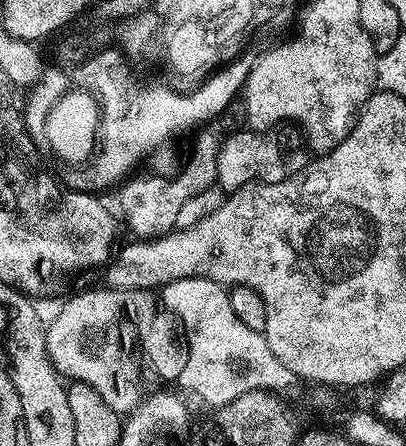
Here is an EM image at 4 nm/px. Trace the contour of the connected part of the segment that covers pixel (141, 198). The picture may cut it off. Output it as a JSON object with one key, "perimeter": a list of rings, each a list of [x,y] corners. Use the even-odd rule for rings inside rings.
{"perimeter":[[[201,132],[194,138],[176,176],[132,175],[122,183],[118,189],[119,204],[130,228],[137,233],[134,235],[153,238],[170,233],[176,227],[177,215],[183,205],[216,183],[220,145],[220,139],[217,140],[213,133]]]}

